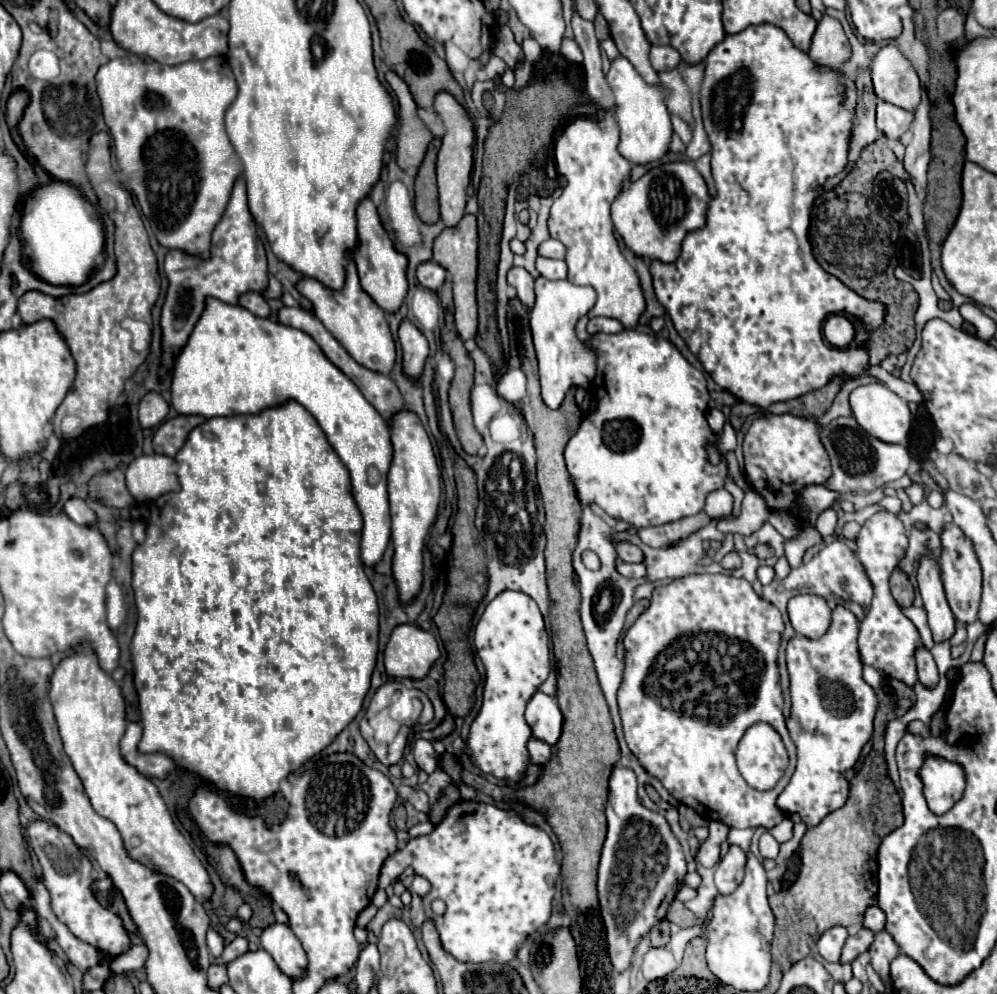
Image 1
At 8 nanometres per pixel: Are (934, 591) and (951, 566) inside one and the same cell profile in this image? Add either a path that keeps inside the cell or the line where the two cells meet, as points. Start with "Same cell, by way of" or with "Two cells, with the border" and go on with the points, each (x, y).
Two cells, with the border (938, 560), (946, 600), (958, 624)

